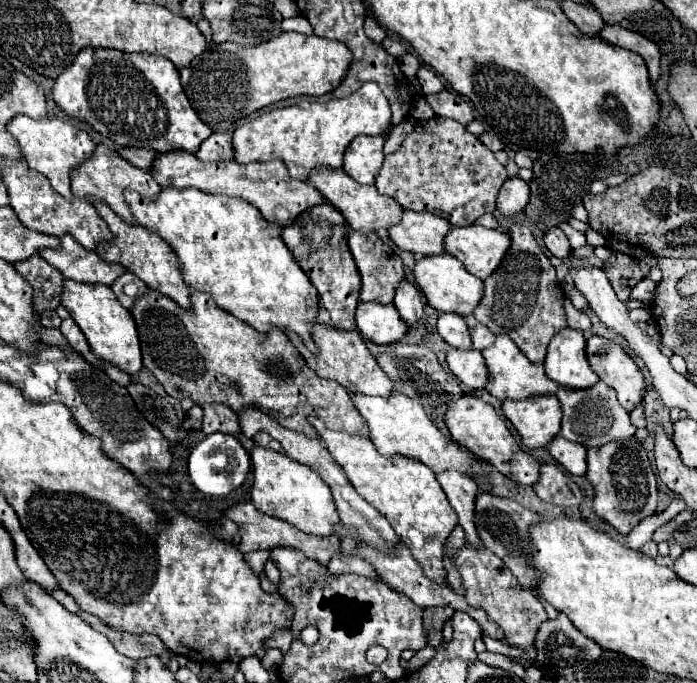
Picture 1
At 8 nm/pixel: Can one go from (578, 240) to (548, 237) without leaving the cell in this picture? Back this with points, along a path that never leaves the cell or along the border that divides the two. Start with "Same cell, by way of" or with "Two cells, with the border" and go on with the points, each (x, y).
Two cells, with the border (559, 227), (567, 235), (572, 250)

